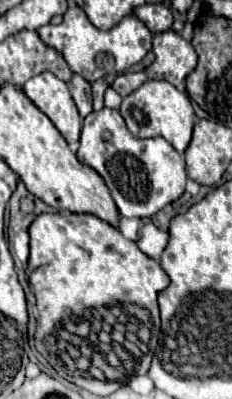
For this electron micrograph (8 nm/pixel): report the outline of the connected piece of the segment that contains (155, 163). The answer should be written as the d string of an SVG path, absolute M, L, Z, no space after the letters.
M102 108L84 118L78 158L92 166L106 182L112 198L124 218L152 218L166 204L184 194L187 182L184 157L164 138L142 140L132 136L118 110Z

